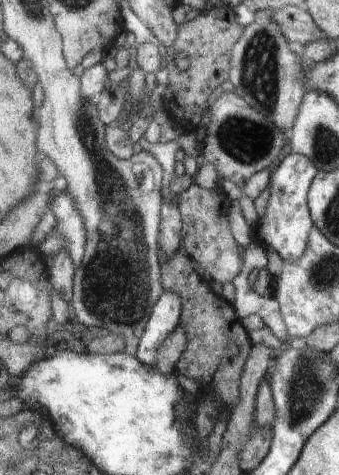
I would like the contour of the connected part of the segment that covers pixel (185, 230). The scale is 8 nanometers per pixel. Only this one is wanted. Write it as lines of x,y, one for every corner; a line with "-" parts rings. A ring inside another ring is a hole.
191,185
179,196
178,210
182,216
181,248
193,262
200,264
206,274
217,283
232,282
243,267
241,248
234,240
229,226
229,198
220,187
206,190
198,185

